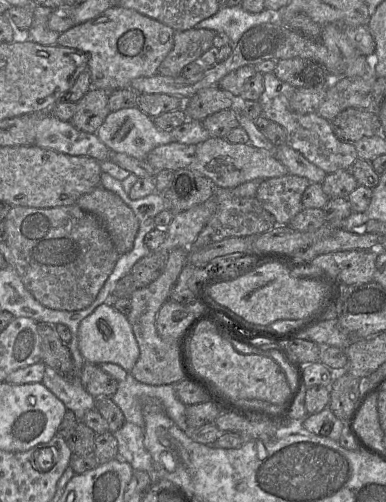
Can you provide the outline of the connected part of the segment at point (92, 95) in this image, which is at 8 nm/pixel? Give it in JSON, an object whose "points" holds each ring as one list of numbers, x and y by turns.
{"points":[[92,87,77,102,77,110,70,122,81,131,96,133,111,112,109,95,110,92]]}

